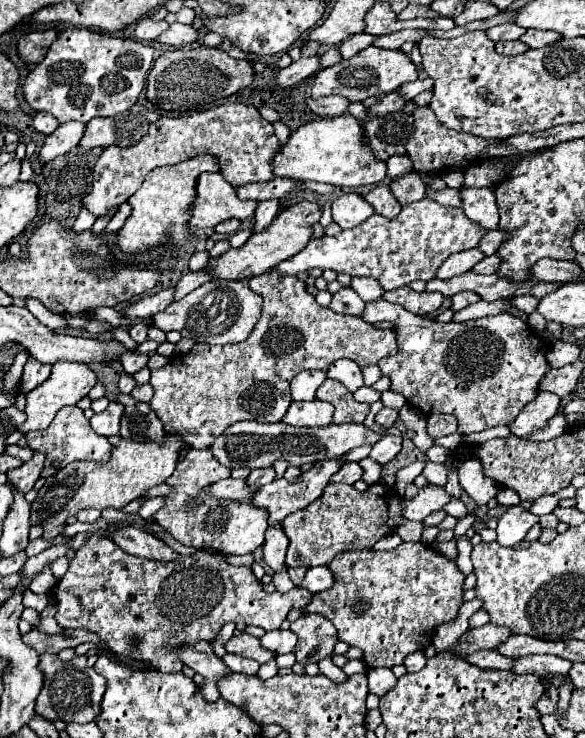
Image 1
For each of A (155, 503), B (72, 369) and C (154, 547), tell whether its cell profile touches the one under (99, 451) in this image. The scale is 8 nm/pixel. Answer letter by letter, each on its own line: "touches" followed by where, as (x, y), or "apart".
A: apart
B: touches (52, 420)
C: apart

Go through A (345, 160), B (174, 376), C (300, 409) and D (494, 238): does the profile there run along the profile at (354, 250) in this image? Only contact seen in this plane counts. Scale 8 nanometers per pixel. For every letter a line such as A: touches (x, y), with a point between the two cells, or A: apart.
A: apart
B: touches (284, 273)
C: apart
D: touches (481, 239)

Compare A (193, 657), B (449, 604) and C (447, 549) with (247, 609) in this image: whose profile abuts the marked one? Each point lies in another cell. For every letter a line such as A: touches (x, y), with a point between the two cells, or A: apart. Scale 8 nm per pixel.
A: touches (195, 643)
B: touches (310, 602)
C: apart

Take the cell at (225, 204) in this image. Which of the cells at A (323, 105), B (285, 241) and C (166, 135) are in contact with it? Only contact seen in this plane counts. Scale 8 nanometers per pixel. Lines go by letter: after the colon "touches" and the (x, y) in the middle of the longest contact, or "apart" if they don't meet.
A: apart
B: apart
C: touches (227, 180)

